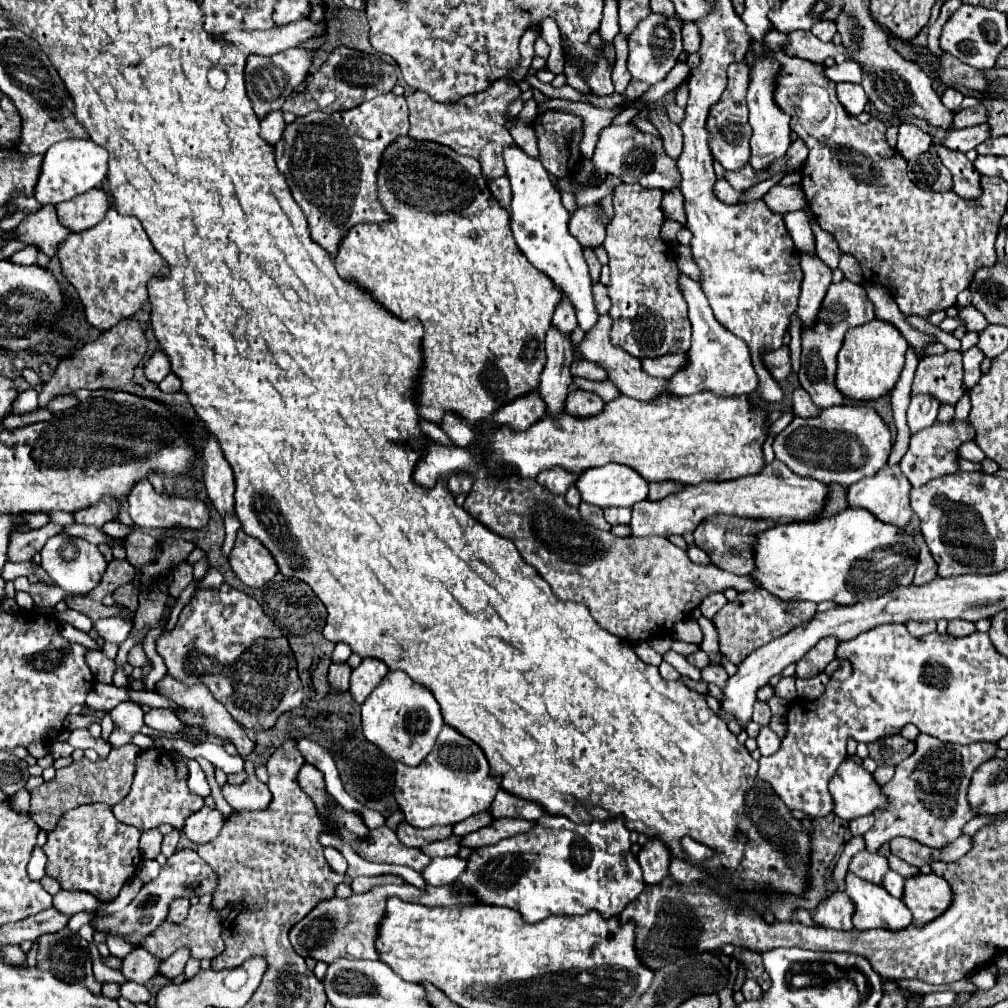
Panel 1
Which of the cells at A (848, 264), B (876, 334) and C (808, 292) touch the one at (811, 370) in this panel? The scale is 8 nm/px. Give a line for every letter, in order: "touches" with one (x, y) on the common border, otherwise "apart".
A: touches (852, 281)
B: touches (839, 351)
C: touches (819, 307)

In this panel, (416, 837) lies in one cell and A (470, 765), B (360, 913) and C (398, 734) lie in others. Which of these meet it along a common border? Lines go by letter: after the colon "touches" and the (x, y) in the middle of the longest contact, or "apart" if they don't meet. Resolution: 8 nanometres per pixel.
A: touches (425, 827)
B: apart
C: apart

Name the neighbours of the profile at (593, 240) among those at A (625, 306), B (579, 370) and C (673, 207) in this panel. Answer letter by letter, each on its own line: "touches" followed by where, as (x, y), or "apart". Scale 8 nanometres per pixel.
A: touches (604, 236)
B: apart
C: apart

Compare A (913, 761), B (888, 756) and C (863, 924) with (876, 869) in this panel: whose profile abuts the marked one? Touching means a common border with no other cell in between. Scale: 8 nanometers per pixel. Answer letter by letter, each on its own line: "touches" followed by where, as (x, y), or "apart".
A: touches (870, 852)
B: apart
C: touches (863, 878)

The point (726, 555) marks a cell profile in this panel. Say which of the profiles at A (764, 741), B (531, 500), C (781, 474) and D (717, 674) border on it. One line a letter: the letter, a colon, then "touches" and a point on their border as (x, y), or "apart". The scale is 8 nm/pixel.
A: apart
B: touches (728, 570)
C: touches (735, 516)
D: apart

